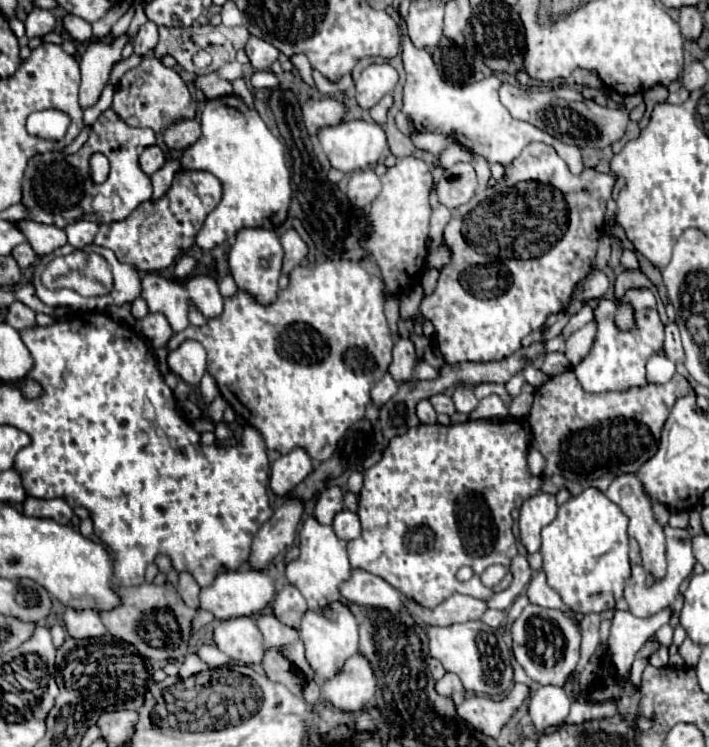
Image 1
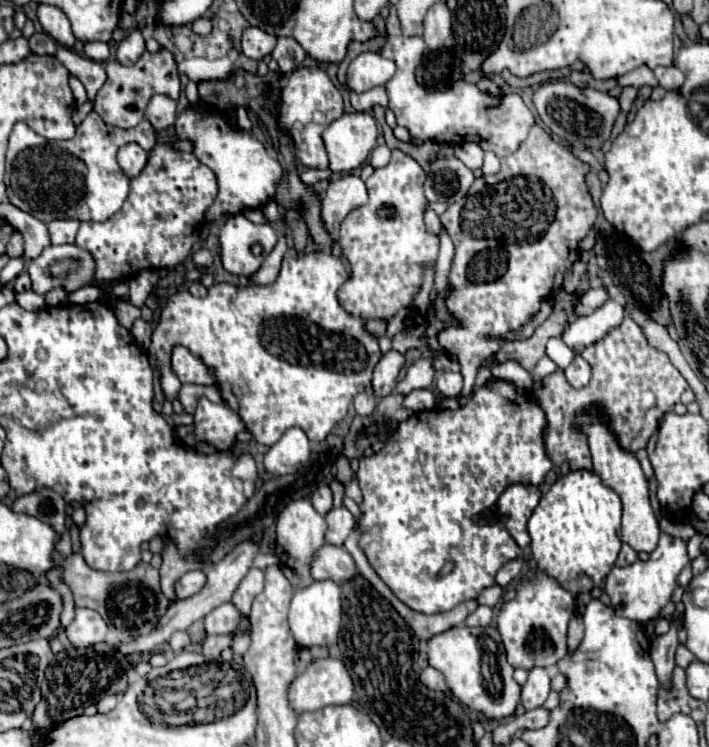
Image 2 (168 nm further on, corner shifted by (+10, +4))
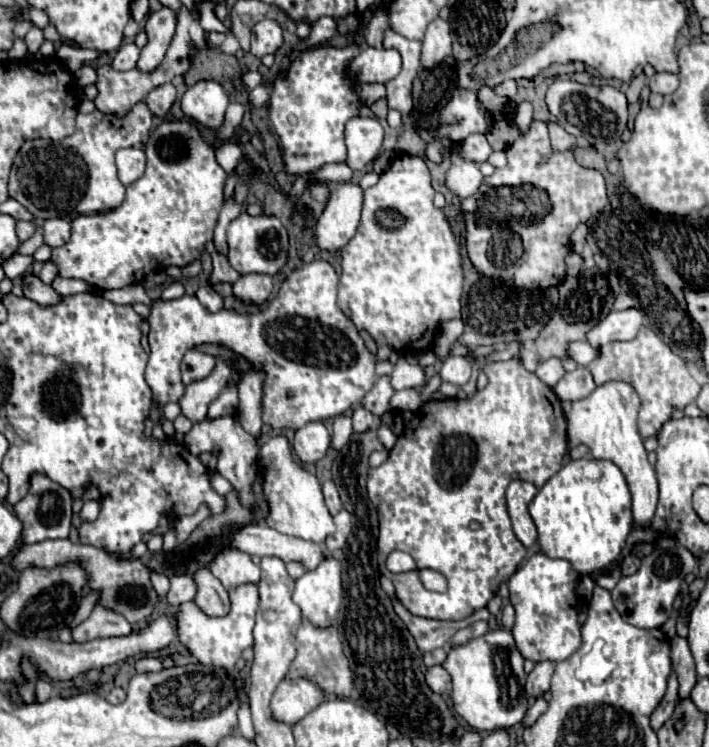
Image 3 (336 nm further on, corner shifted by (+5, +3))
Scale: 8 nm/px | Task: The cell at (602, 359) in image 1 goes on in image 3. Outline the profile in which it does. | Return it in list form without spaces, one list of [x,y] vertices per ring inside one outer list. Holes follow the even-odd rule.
[[[577,368],[573,372],[567,372],[557,384],[555,384],[555,394],[559,396],[561,402],[567,400],[581,400],[585,396],[589,396],[595,388],[593,376],[587,368]]]

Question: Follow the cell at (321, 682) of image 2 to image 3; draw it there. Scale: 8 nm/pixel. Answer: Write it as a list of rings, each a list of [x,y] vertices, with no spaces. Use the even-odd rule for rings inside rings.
[[[305,678],[283,680],[277,686],[269,708],[271,708],[273,720],[293,726],[307,712],[317,708],[317,704],[321,704],[321,698],[323,698],[321,688],[311,680],[305,680]]]

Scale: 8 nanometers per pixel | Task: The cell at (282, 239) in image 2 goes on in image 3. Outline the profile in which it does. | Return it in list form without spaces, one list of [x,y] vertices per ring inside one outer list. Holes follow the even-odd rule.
[[[245,274],[233,284],[233,296],[245,304],[263,304],[273,292],[273,278],[261,274]]]

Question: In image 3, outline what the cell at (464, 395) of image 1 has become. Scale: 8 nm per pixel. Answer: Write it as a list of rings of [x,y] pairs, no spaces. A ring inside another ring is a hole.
[[[451,354],[441,366],[441,378],[455,386],[467,384],[467,380],[471,378],[471,372],[473,372],[473,364],[467,360],[467,356]]]

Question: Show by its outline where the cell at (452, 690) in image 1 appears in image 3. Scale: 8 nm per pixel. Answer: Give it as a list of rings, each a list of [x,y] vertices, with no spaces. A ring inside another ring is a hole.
[[[443,666],[429,668],[427,674],[425,674],[425,680],[433,688],[433,692],[437,692],[437,694],[443,694],[443,692],[451,690],[451,676]]]

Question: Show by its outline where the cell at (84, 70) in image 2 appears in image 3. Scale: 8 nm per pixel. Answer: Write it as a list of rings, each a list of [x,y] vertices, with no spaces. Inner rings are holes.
[[[81,66],[75,74],[73,74],[77,86],[87,86],[87,84],[95,84],[97,80],[97,74],[95,74],[95,68],[93,66]]]

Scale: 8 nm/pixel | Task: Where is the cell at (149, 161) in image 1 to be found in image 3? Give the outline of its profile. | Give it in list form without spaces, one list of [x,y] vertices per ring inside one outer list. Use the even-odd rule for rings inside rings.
[[[139,148],[119,150],[115,154],[115,162],[117,162],[117,176],[125,186],[139,180],[145,172],[145,152]]]

